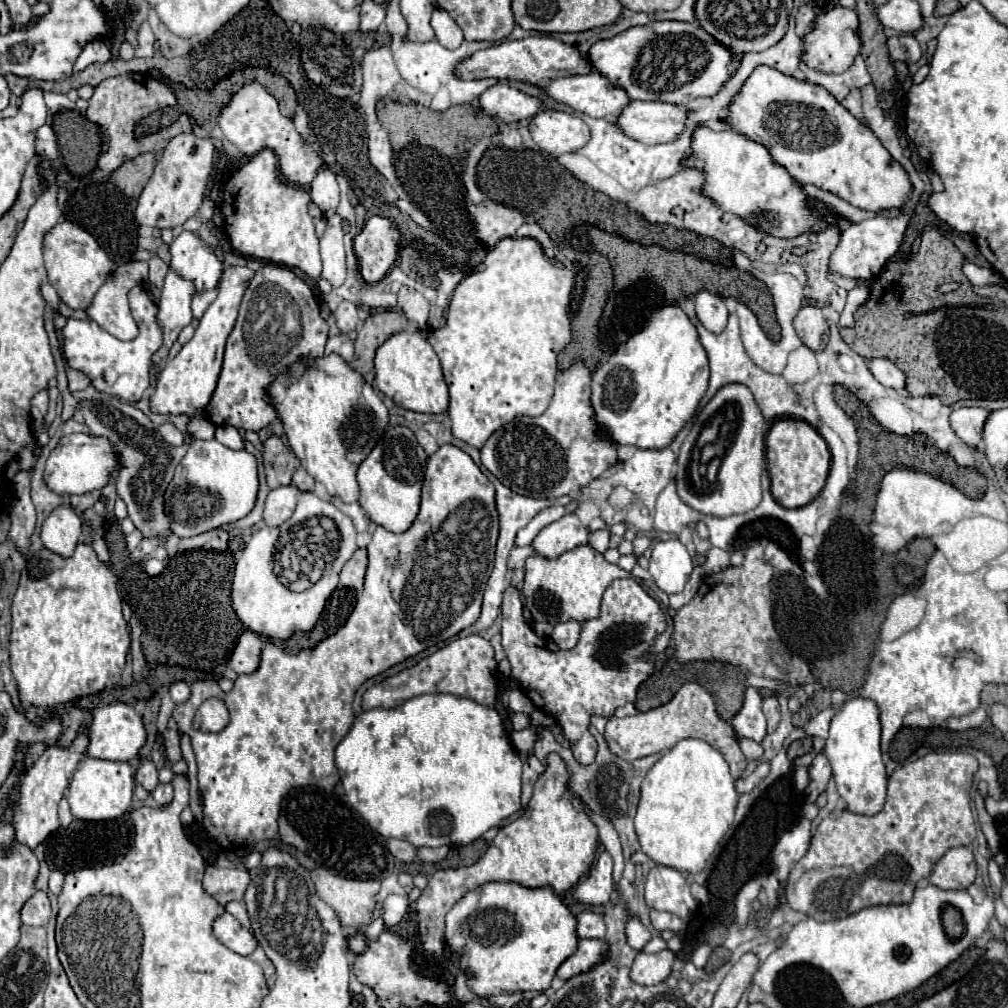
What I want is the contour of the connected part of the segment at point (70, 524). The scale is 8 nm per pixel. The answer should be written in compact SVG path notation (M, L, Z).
M66 505L66 507L56 507L46 517L40 539L46 549L62 557L70 557L80 541L80 533L82 533L82 519L72 505Z

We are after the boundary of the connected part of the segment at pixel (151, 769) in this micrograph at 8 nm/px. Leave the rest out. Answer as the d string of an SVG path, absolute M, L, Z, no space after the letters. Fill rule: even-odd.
M150 759L142 761L140 767L136 769L136 781L140 785L144 785L144 789L148 789L148 791L152 791L158 785L158 769Z

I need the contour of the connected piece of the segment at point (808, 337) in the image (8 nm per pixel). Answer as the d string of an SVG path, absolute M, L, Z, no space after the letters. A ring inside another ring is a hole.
M804 305L796 319L794 319L794 329L802 343L814 351L822 351L826 341L828 341L828 323L822 315L822 309L816 305Z

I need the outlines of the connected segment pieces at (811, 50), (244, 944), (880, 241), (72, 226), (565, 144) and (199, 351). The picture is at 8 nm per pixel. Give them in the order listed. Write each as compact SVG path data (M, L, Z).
M838 5L816 19L814 31L806 35L802 59L806 61L808 67L814 67L822 73L844 73L846 69L850 69L856 55L860 53L860 45L862 41L858 39L858 13L854 9Z
M224 913L214 921L214 935L234 953L250 955L258 947L258 939L244 925L240 925L230 913Z
M904 209L896 217L876 215L876 217L870 217L870 219L862 221L862 223L850 223L848 227L842 229L842 241L830 257L830 271L840 273L844 277L852 277L852 279L874 277L876 273L880 273L884 263L900 251L900 247L904 243L904 233L908 229L908 223L910 223L910 215L904 213Z
M72 221L58 223L50 231L46 231L42 247L44 247L44 263L48 271L48 281L58 291L58 297L72 309L86 309L94 293L98 291L98 287L116 269L114 261L96 243L96 239Z
M564 111L538 113L530 119L528 129L538 147L550 155L576 153L590 141L590 127L580 117Z
M226 267L220 279L218 297L214 303L206 309L202 315L194 337L182 347L182 351L166 363L166 367L160 371L156 379L154 393L150 397L150 411L158 415L188 415L188 417L202 417L206 413L206 407L212 399L212 393L216 389L220 369L222 369L222 355L226 339L234 327L240 299L246 291L248 281L254 277L254 271L248 267Z

